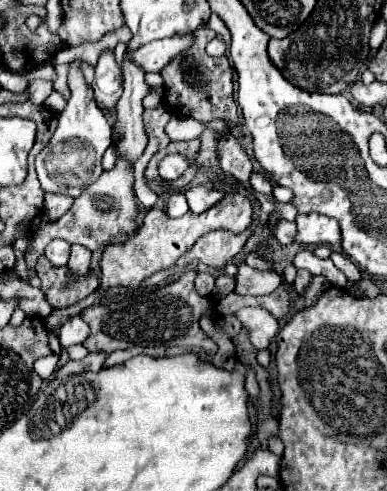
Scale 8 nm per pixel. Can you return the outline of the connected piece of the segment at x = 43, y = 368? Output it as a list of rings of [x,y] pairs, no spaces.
[[[48,355],[48,357],[42,357],[34,363],[34,369],[36,373],[42,377],[42,379],[50,379],[54,373],[56,373],[56,363],[58,363],[58,357],[56,355]]]

